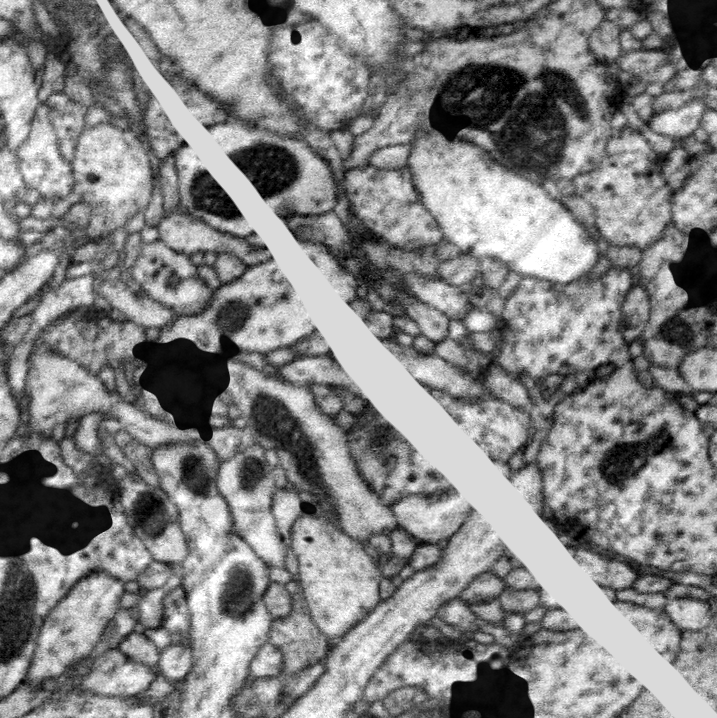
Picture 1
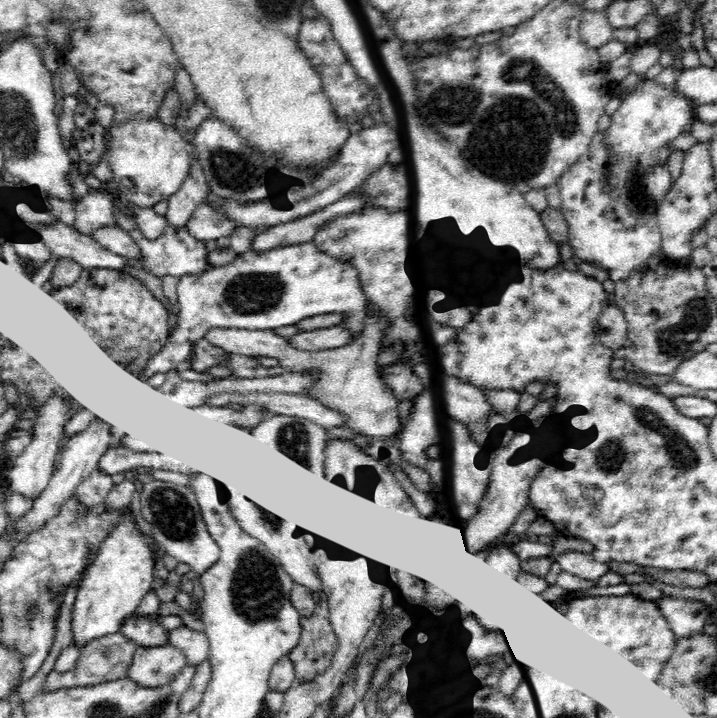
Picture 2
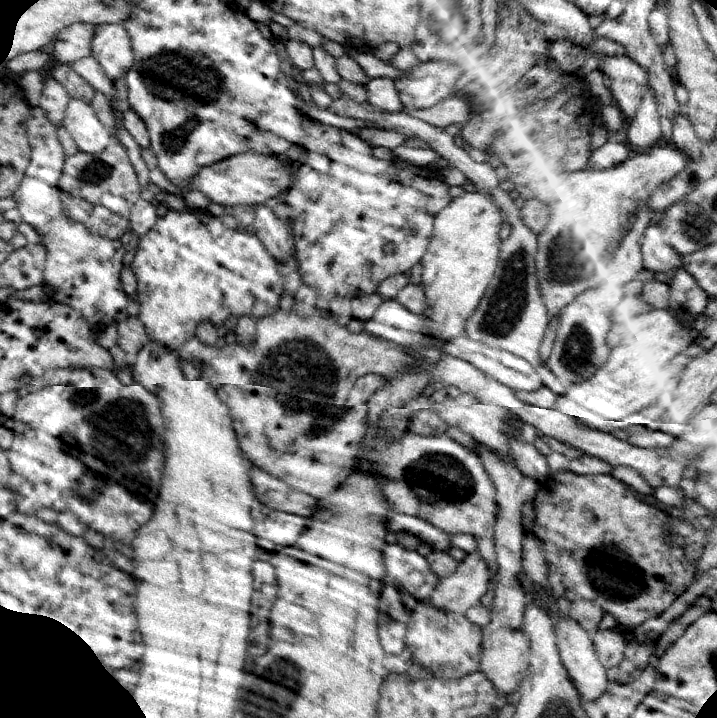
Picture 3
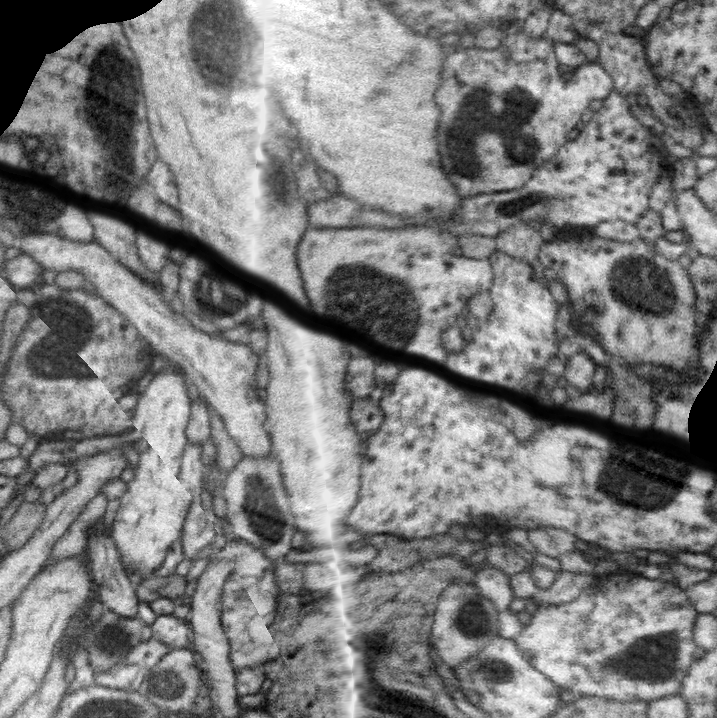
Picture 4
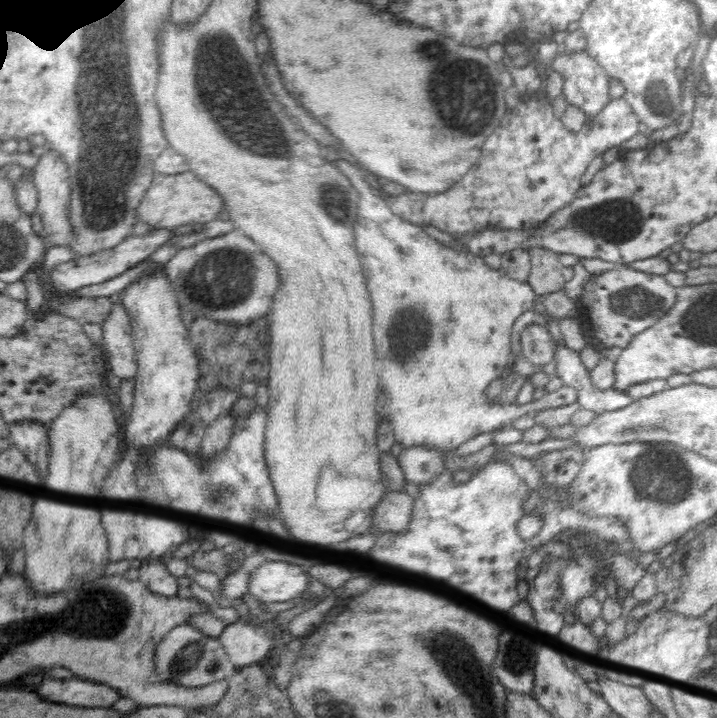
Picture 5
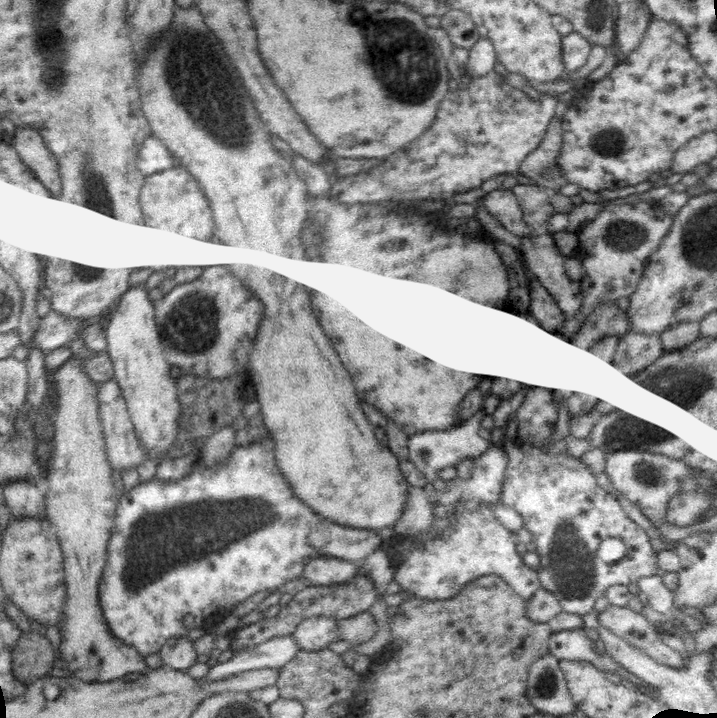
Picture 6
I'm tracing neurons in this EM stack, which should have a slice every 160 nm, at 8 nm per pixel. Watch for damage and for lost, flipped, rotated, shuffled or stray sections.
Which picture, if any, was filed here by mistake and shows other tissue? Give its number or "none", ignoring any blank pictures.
none

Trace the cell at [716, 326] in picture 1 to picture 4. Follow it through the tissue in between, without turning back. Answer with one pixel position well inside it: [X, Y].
[634, 409]

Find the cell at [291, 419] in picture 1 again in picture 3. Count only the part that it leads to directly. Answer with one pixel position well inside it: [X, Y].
[504, 649]

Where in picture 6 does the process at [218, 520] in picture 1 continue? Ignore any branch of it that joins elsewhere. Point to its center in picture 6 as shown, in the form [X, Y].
[315, 633]

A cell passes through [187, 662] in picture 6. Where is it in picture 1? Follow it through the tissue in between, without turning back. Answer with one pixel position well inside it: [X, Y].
[175, 662]

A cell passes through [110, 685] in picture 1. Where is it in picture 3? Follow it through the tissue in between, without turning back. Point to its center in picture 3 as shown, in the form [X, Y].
[687, 226]

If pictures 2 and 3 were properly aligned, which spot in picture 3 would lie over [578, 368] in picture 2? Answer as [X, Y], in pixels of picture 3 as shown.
[185, 215]

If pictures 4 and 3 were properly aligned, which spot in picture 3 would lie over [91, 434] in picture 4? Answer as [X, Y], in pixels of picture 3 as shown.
[648, 498]

